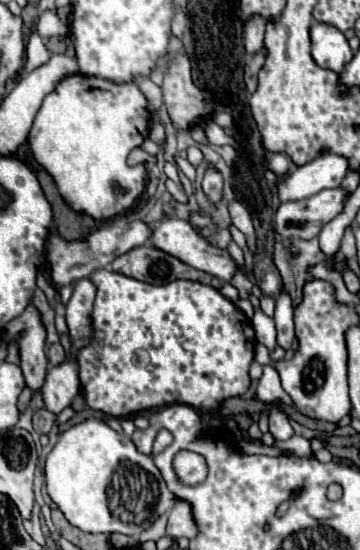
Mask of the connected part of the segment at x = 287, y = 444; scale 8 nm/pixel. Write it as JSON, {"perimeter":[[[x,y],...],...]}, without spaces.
{"perimeter":[[[293,435],[287,441],[275,441],[273,447],[277,449],[293,449],[297,455],[311,455],[311,447],[309,447],[309,439],[301,437],[301,435]]]}

